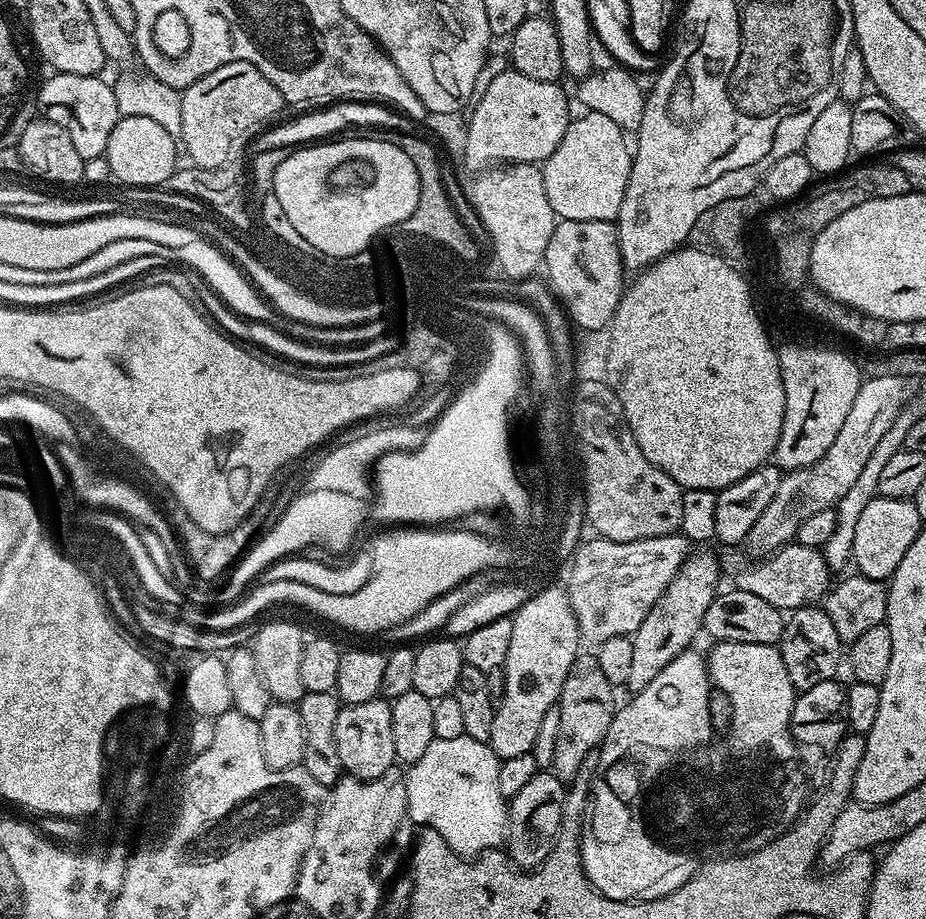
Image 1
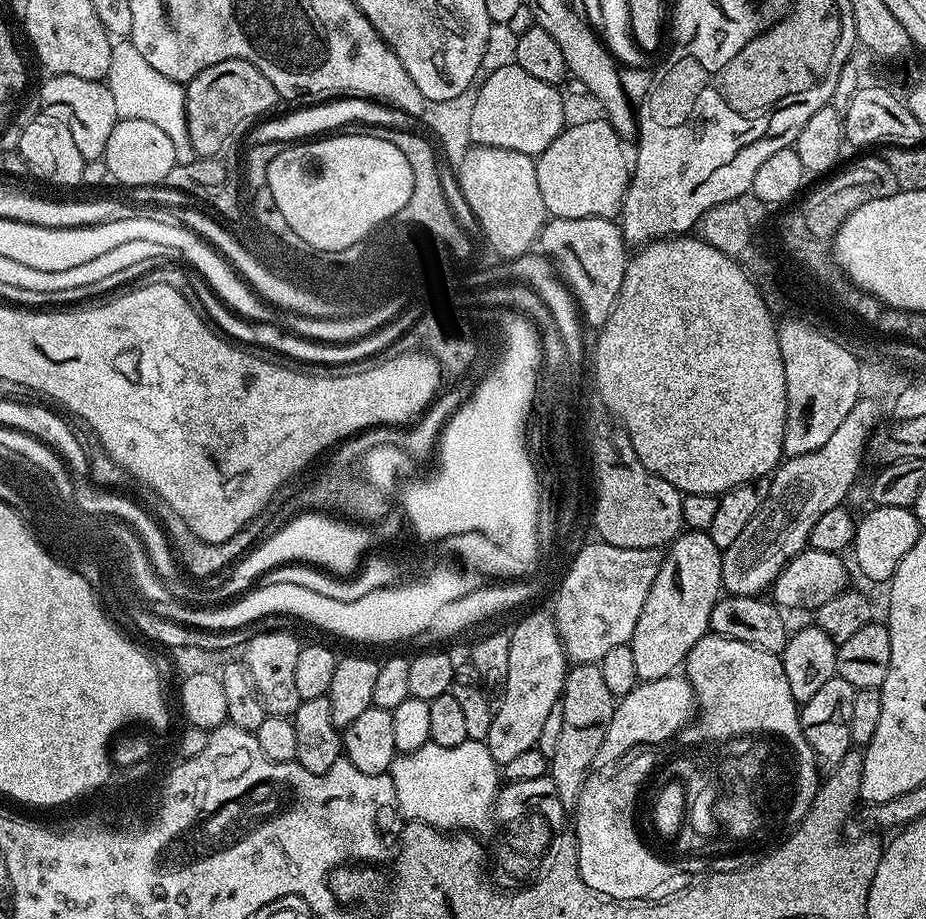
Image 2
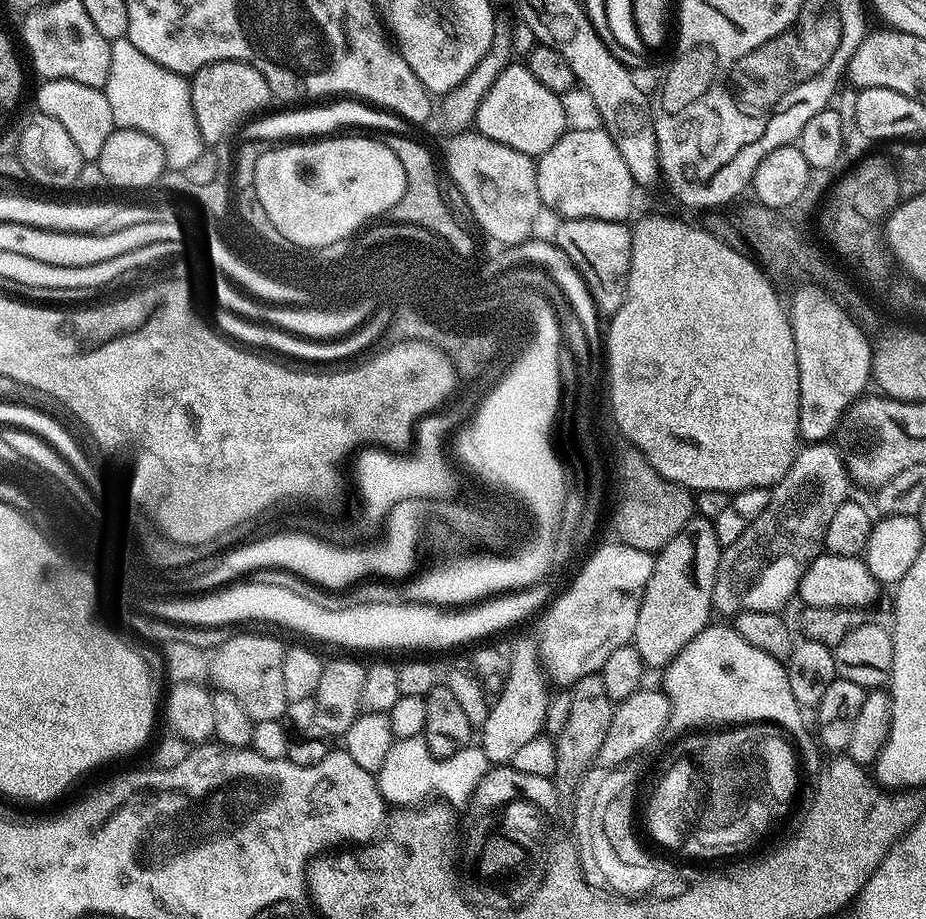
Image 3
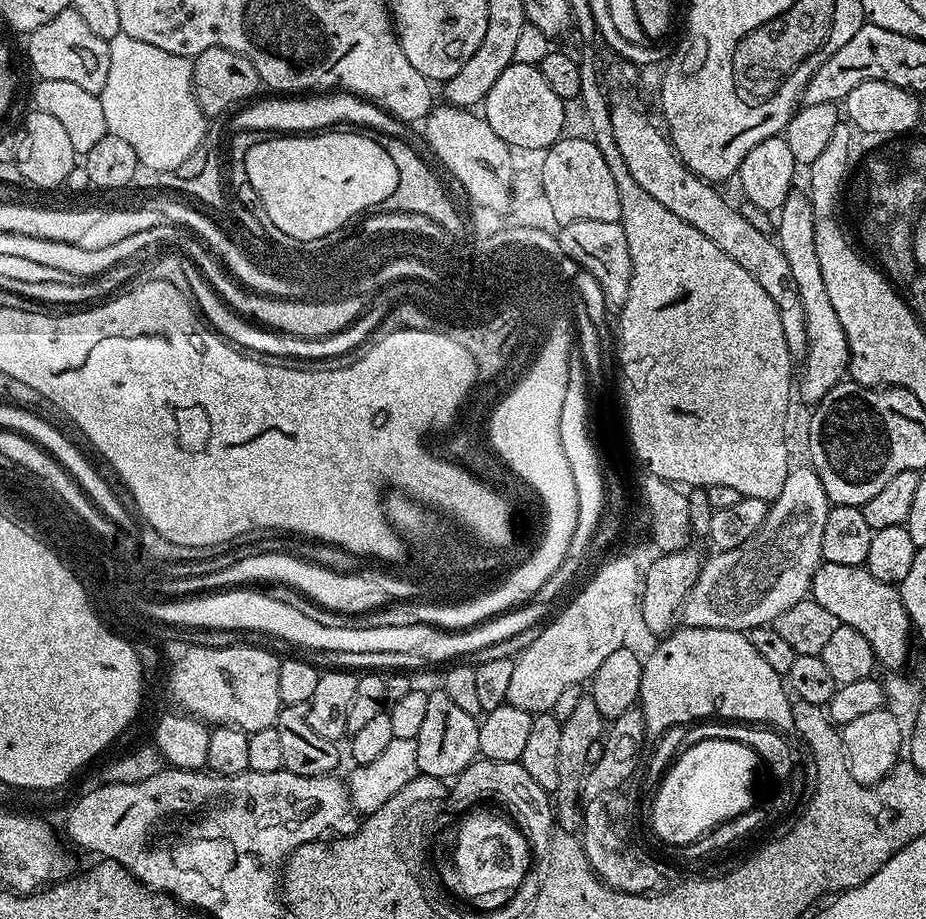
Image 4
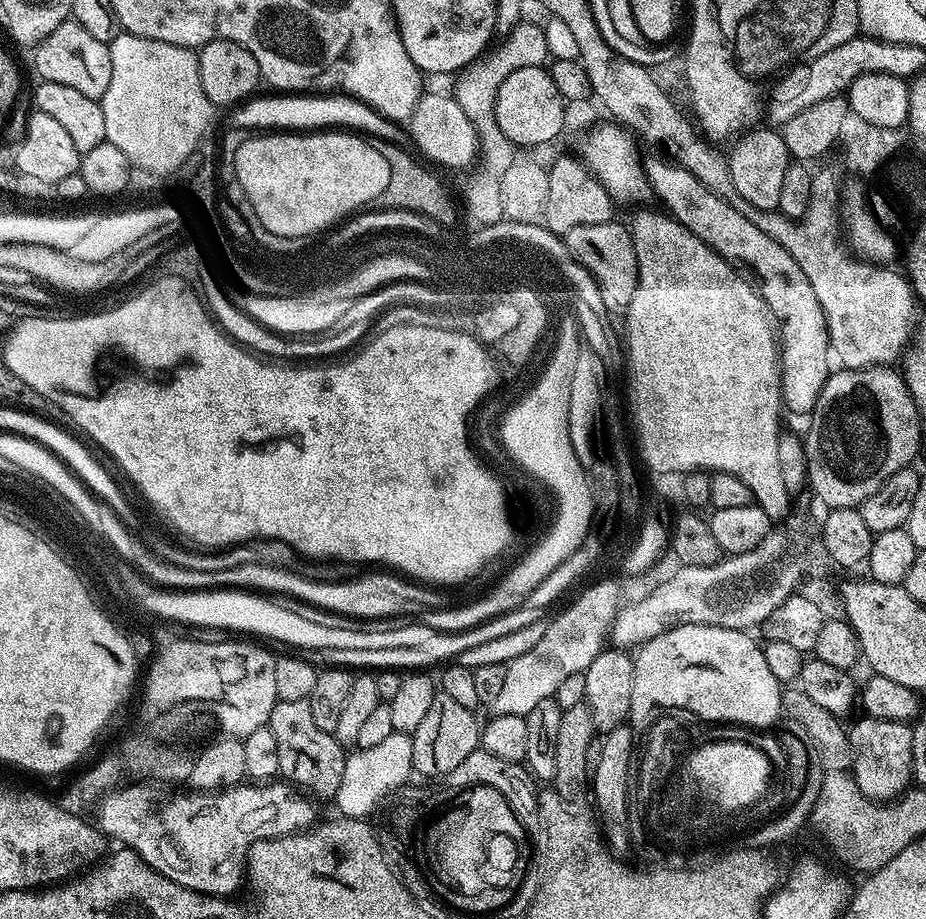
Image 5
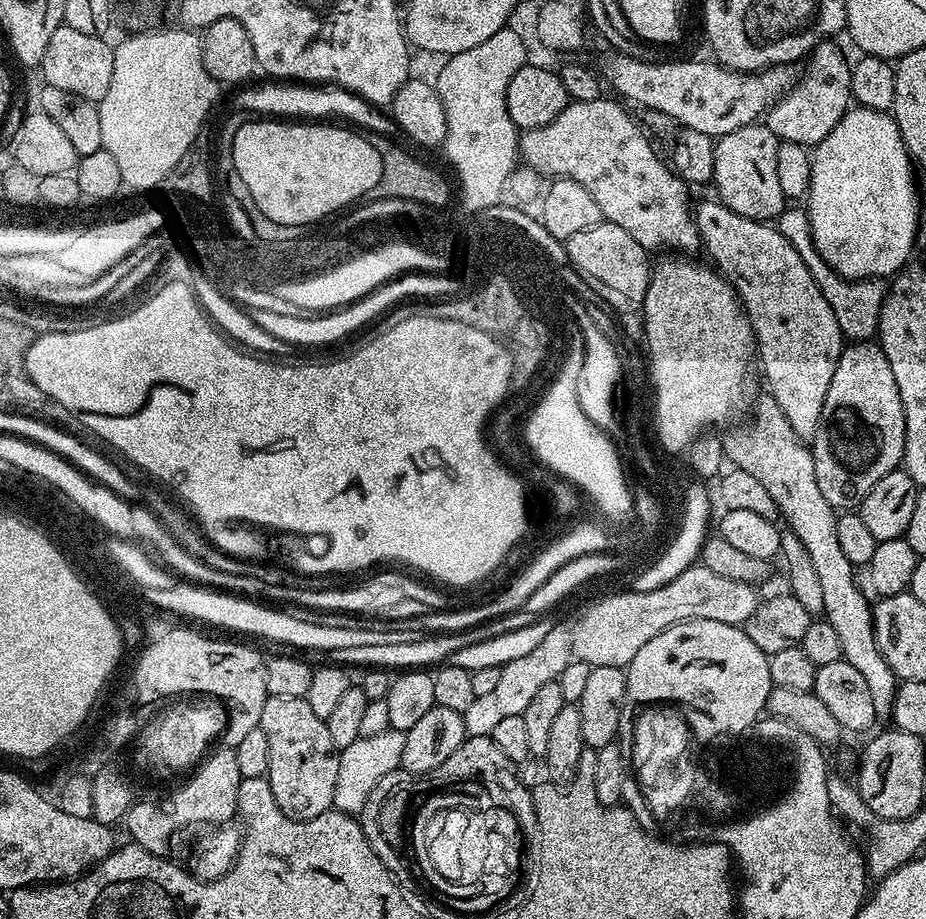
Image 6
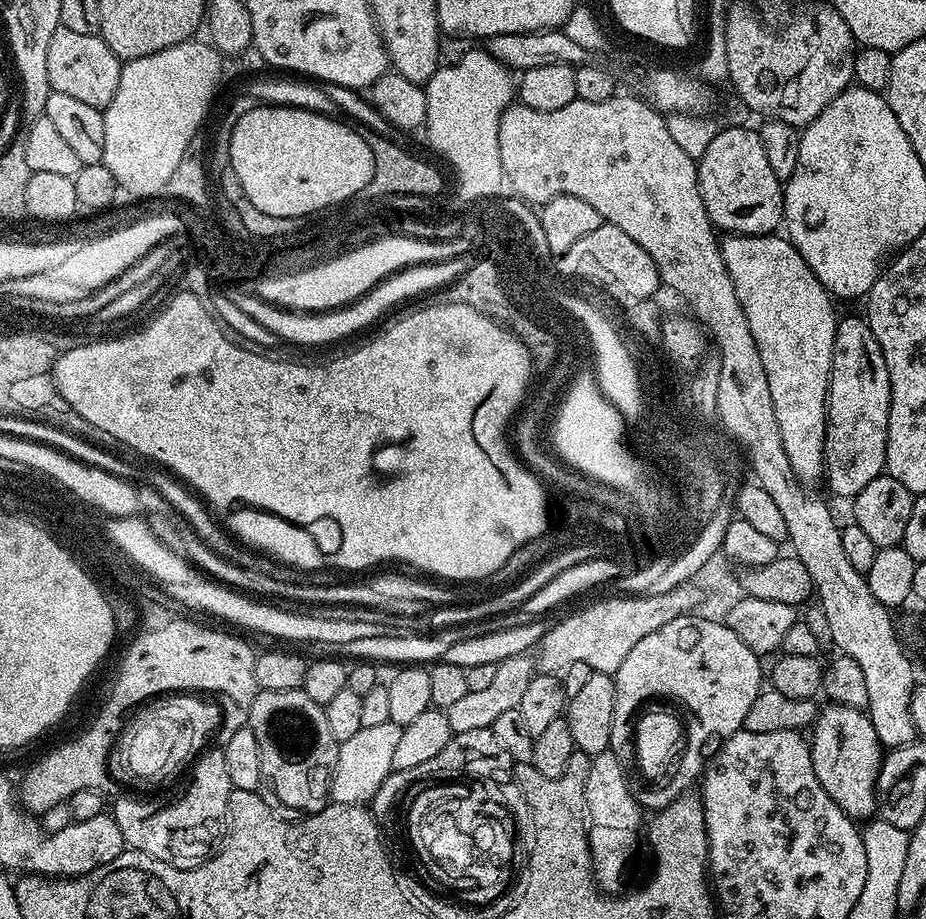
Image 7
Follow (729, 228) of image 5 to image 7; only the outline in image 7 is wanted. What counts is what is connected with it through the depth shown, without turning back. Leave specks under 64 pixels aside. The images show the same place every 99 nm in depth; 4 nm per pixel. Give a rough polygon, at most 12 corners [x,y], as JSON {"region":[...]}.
{"region":[[783,235],[720,253],[800,483],[824,475],[833,297]]}

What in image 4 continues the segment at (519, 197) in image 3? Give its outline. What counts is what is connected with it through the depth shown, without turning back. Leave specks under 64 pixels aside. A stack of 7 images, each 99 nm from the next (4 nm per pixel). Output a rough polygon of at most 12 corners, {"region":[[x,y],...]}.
{"region":[[436,106],[431,155],[480,203],[504,207],[514,152],[483,115]]}

